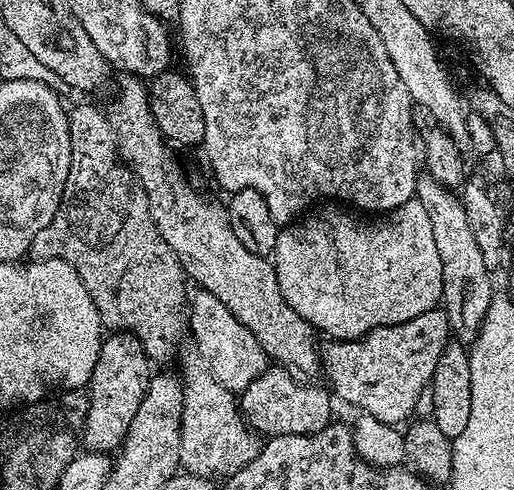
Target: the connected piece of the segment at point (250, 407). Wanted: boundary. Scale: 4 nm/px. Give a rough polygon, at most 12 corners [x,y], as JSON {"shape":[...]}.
{"shape":[[270,365],[239,409],[262,436],[330,425],[324,385]]}

